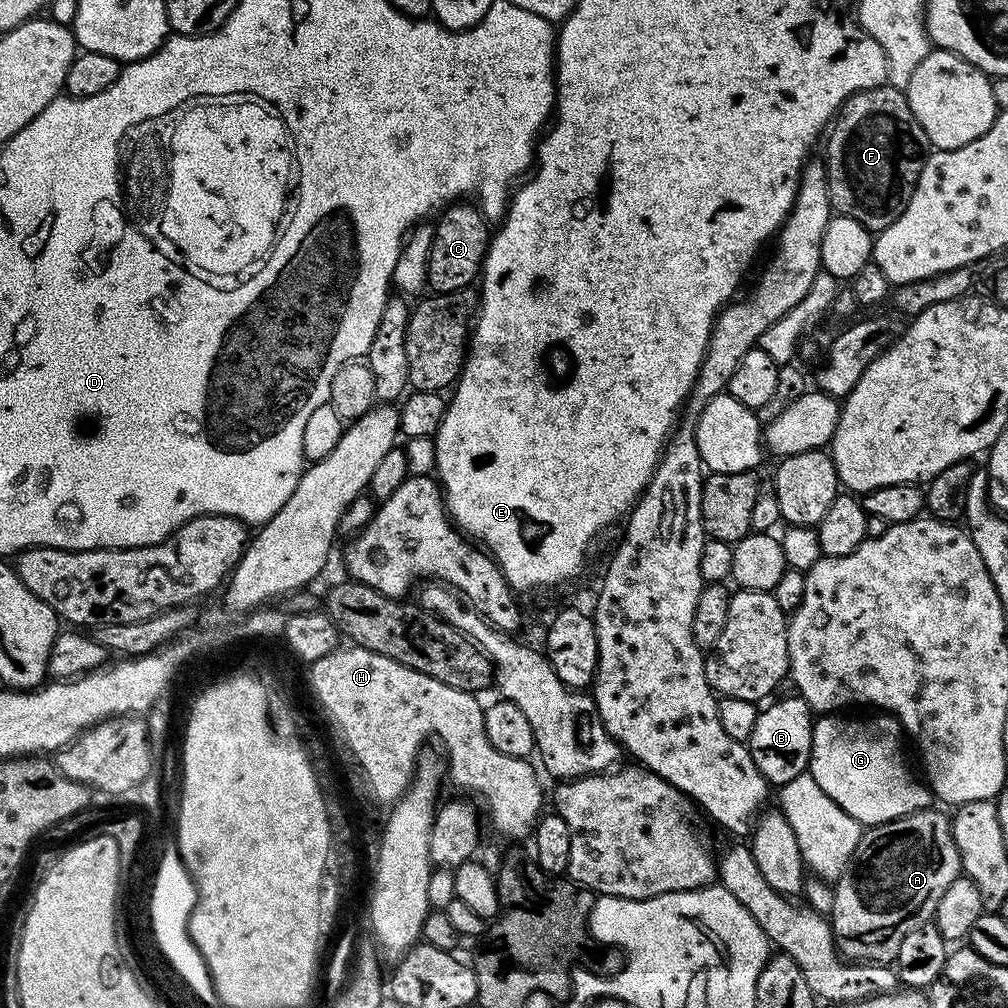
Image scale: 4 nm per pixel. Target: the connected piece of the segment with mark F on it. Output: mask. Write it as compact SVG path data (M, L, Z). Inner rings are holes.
M885 82L848 97L827 136L828 193L833 209L879 234L899 218L914 194L922 166L930 155L926 130L914 118L907 95Z

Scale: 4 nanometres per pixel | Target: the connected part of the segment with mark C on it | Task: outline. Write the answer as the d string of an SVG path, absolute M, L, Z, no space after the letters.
M452 202L439 213L440 221L435 221L434 242L430 246L430 258L428 259L427 287L433 293L458 292L469 287L472 279L475 281L481 275L484 266L484 256L488 253L488 241L490 239L490 224L485 213L481 212L475 203Z

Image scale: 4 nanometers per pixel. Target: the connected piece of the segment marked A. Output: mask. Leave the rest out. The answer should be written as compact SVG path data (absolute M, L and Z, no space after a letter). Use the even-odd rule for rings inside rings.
M932 806L921 808L910 813L909 816L900 816L897 820L891 820L885 824L874 824L867 830L861 831L858 846L852 857L848 859L848 864L842 870L842 874L834 881L833 888L836 889L832 892L830 923L832 925L832 936L836 939L836 947L841 957L852 962L891 965L898 954L898 946L902 946L902 938L906 938L906 934L910 934L910 930L929 923L935 917L938 898L942 898L942 894L946 894L946 890L950 890L950 882L954 882L962 875L960 855L958 854L958 846L952 837L952 822L949 813L947 811L944 811L945 813L935 812L934 809L935 807Z

